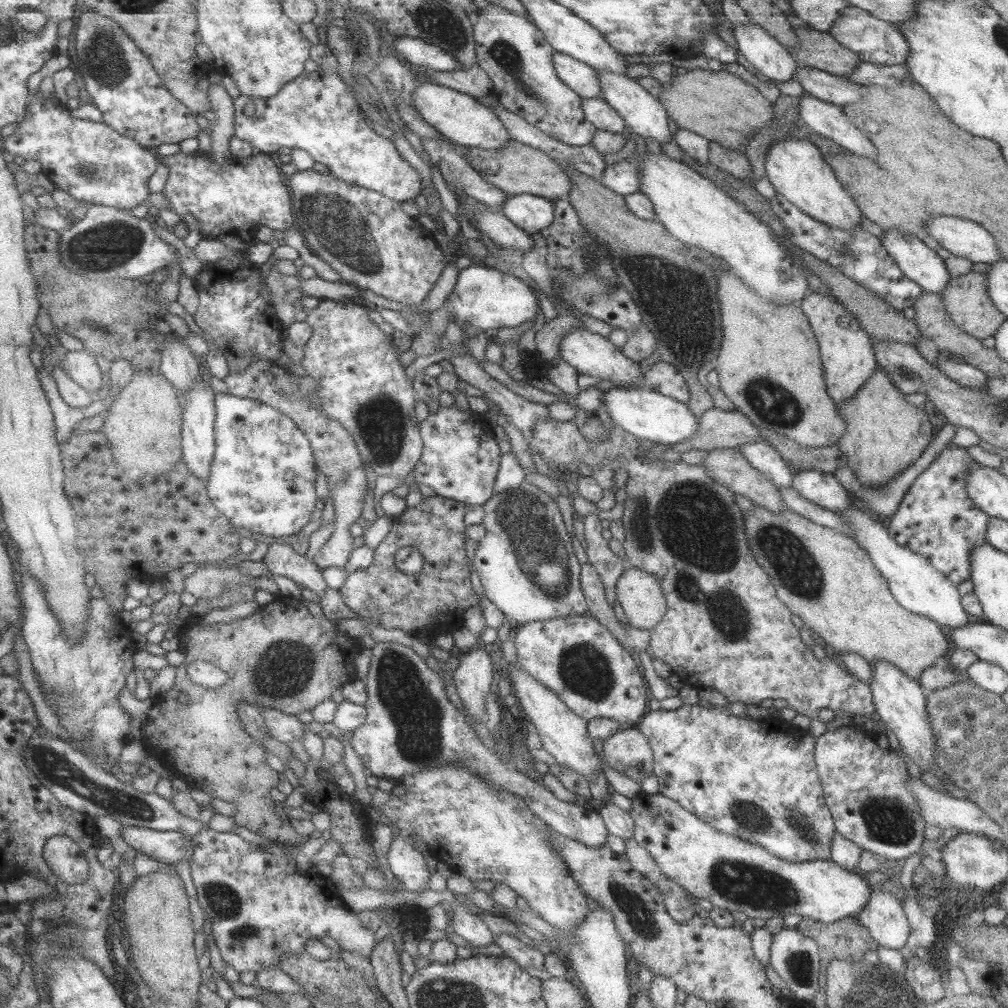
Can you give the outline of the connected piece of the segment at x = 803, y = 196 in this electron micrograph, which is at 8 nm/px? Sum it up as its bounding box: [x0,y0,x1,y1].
[764,138,860,229]

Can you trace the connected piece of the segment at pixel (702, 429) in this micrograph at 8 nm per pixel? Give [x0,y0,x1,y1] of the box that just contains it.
[669,406,765,454]

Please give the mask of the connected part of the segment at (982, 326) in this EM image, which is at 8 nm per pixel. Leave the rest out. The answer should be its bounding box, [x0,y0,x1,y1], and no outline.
[939,271,1006,340]

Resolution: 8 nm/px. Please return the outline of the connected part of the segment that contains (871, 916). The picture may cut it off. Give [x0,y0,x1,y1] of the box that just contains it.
[855,887,910,951]

